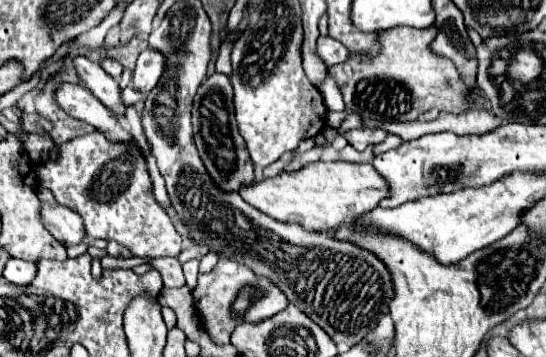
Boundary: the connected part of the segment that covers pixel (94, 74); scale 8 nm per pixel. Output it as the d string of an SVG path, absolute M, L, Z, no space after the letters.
M85 56L73 58L73 64L75 64L83 84L95 94L95 98L99 98L99 102L103 102L103 106L107 106L113 114L123 116L125 102L121 100L121 88L117 84L117 80L113 80L99 64L91 62Z

